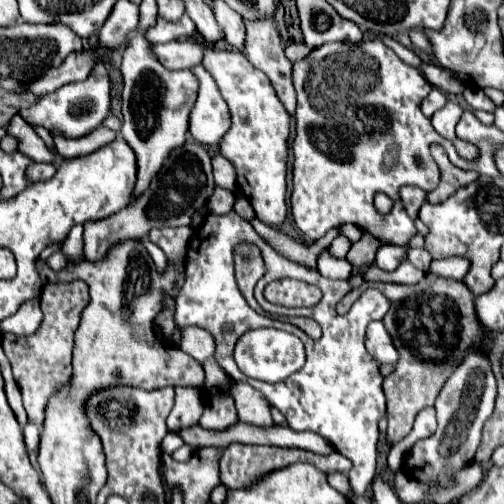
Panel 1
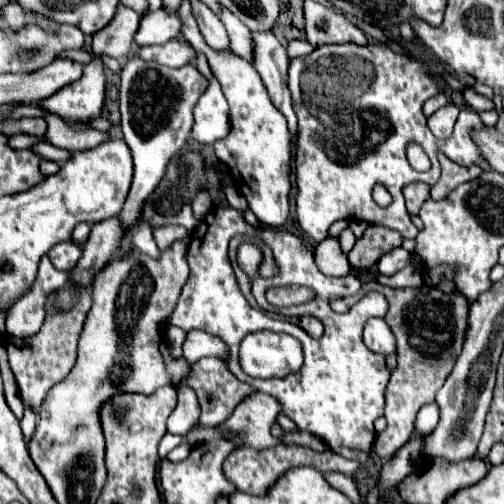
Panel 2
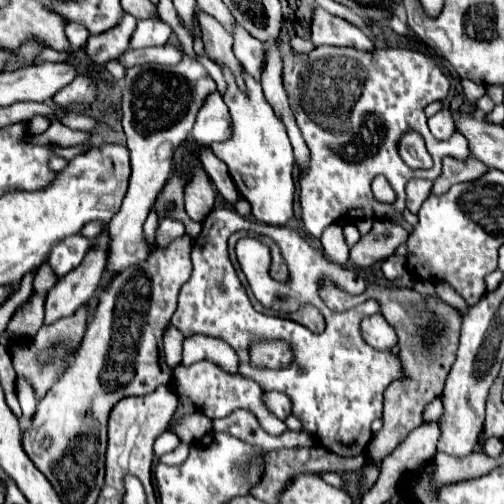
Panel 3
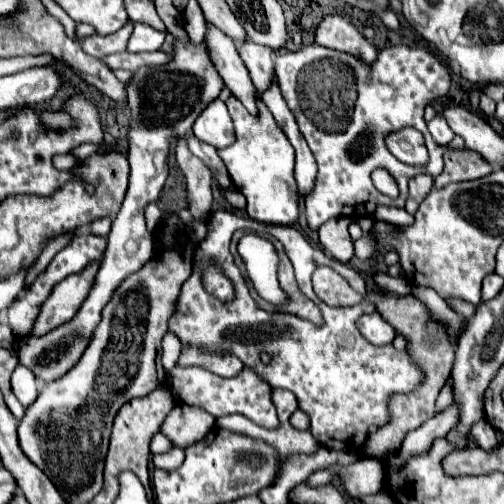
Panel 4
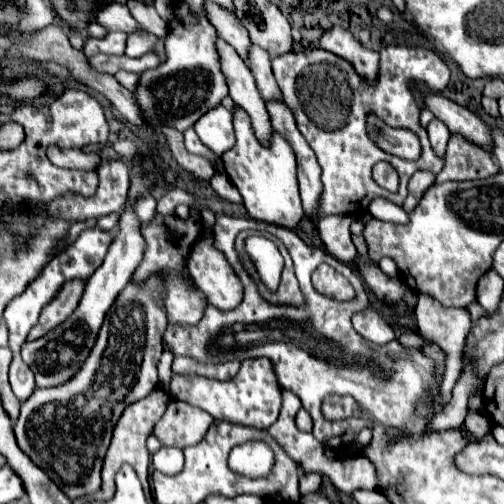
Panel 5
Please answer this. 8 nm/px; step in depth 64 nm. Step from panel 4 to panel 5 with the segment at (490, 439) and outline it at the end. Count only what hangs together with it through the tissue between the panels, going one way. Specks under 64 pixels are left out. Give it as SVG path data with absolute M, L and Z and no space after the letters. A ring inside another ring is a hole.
M468 412L464 428L474 436L474 438L484 438L484 434L488 434L490 424L484 420L484 416L480 412Z

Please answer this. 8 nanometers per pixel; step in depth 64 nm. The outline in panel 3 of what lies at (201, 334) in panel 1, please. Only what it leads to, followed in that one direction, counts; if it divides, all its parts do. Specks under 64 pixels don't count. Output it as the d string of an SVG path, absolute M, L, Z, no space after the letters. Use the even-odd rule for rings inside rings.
M197 334L184 340L182 364L190 366L200 360L212 360L212 364L220 366L228 374L238 372L238 356L232 348L228 348L226 342Z

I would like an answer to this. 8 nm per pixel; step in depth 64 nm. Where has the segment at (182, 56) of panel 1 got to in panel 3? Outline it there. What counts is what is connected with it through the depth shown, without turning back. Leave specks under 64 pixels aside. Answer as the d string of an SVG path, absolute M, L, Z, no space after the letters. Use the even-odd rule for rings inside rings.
M158 46L158 48L144 48L144 50L128 50L124 56L118 56L116 60L124 66L136 66L136 64L178 64L182 60L184 52L176 46Z

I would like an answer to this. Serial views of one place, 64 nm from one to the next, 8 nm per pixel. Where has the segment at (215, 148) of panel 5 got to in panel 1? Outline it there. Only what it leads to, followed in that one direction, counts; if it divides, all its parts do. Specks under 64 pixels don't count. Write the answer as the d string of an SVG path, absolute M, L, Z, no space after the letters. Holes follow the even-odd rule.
M198 64L192 70L200 80L200 90L198 90L198 100L190 114L190 134L200 144L218 144L220 138L230 128L228 104L220 96L216 82L202 64Z

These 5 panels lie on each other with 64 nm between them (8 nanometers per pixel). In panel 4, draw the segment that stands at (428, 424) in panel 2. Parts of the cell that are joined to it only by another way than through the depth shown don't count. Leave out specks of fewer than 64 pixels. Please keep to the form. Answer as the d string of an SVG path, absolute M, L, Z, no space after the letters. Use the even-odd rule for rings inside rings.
M448 378L446 384L444 384L444 388L440 390L440 396L436 400L436 408L438 410L444 410L450 404L452 404L452 378Z

